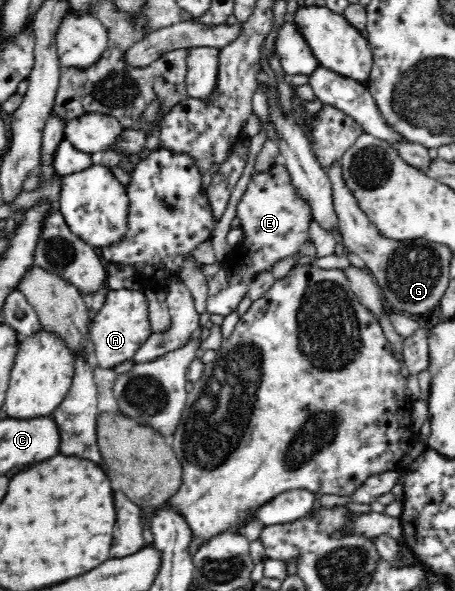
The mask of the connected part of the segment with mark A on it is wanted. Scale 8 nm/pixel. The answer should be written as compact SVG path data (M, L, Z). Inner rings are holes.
M127 288L108 291L103 306L91 319L89 326L98 364L104 369L113 369L126 360L132 360L136 350L152 334L145 293Z

